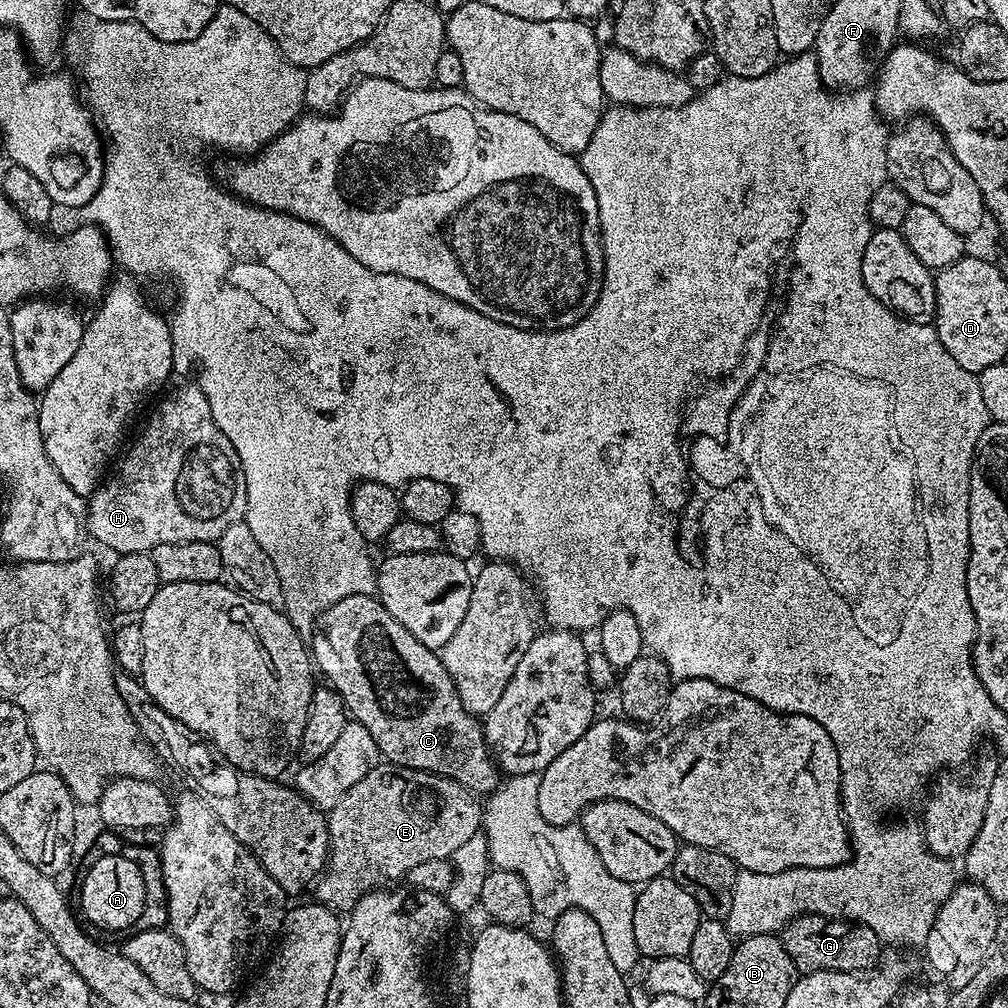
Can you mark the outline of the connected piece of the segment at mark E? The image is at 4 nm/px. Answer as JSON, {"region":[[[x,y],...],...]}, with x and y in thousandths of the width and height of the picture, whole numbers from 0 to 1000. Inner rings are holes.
{"region":[[[384,756],[374,758],[359,776],[351,776],[333,799],[324,803],[325,853],[312,874],[313,892],[334,906],[344,907],[364,885],[388,878],[388,873],[400,874],[411,859],[428,852],[448,851],[456,839],[477,824],[478,798],[472,794],[462,780],[441,770]]]}

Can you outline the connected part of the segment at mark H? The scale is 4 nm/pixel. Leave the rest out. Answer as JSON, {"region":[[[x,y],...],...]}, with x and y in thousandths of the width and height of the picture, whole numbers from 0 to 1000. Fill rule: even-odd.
{"region":[[[196,383],[190,385],[179,385],[176,389],[171,389],[151,410],[147,413],[147,418],[143,421],[143,426],[139,429],[139,434],[131,440],[131,445],[118,453],[117,459],[114,461],[115,469],[111,473],[108,471],[106,475],[100,479],[99,483],[91,489],[85,500],[85,528],[92,532],[99,540],[104,540],[109,547],[114,550],[122,550],[125,548],[145,548],[150,549],[153,542],[161,542],[162,540],[176,540],[177,538],[200,538],[208,536],[217,537],[220,526],[224,526],[224,522],[232,522],[242,516],[242,507],[244,506],[244,470],[240,470],[240,458],[236,454],[236,450],[232,446],[232,442],[228,438],[228,435],[224,435],[224,431],[220,431],[220,427],[216,427],[216,423],[210,418],[208,411],[208,399],[204,399],[204,391],[200,391],[200,387]]]}

